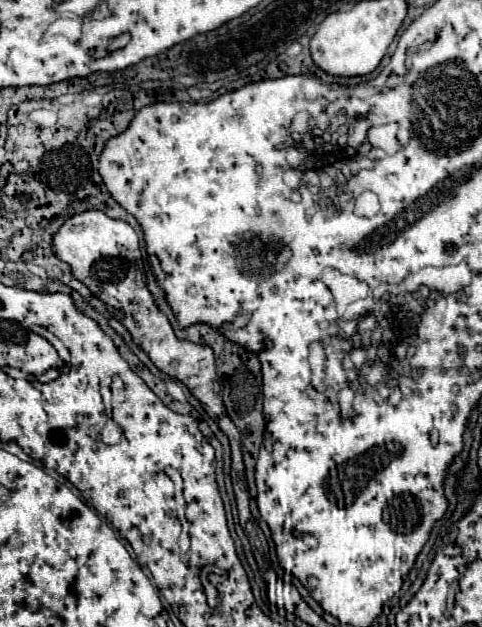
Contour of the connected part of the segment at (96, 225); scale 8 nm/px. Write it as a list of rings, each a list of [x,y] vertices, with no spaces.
[[[84,211],[72,215],[52,239],[54,255],[68,263],[72,275],[80,279],[108,309],[108,313],[118,319],[134,343],[144,349],[152,363],[166,375],[182,381],[190,393],[200,401],[204,411],[218,423],[220,431],[230,439],[232,453],[240,453],[240,433],[224,411],[220,397],[220,379],[216,375],[216,363],[210,347],[194,345],[190,341],[178,341],[168,319],[154,305],[152,293],[146,287],[142,255],[138,249],[138,235],[126,221],[110,219],[102,211]]]

